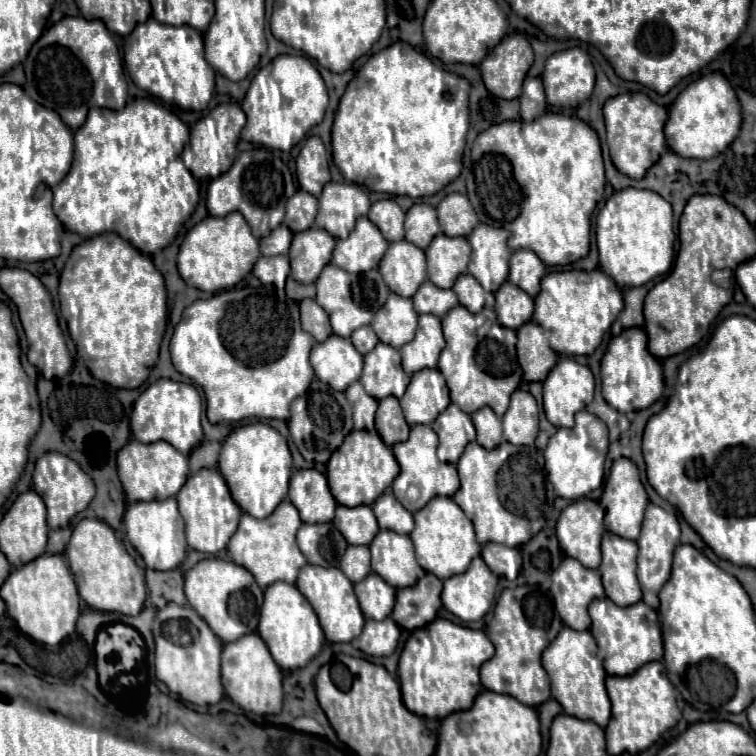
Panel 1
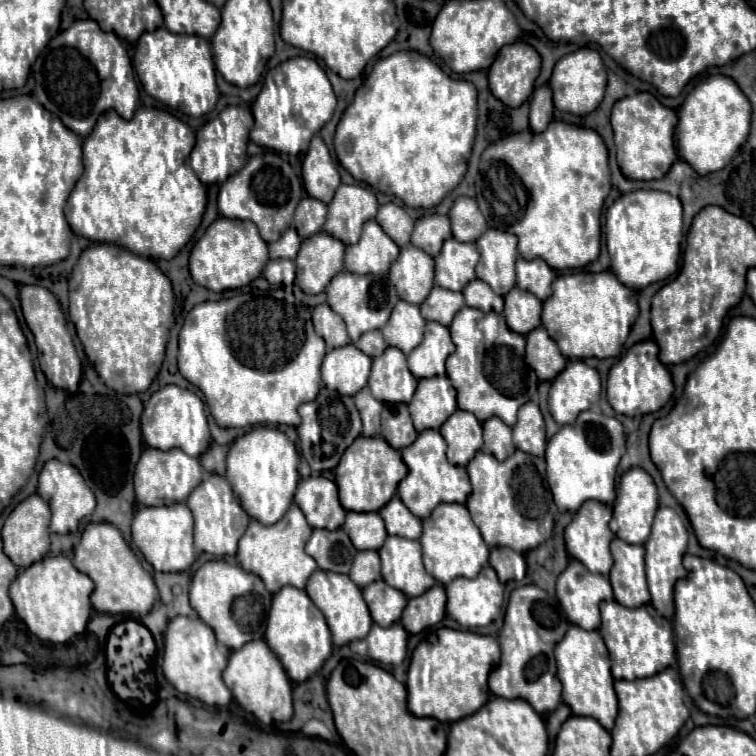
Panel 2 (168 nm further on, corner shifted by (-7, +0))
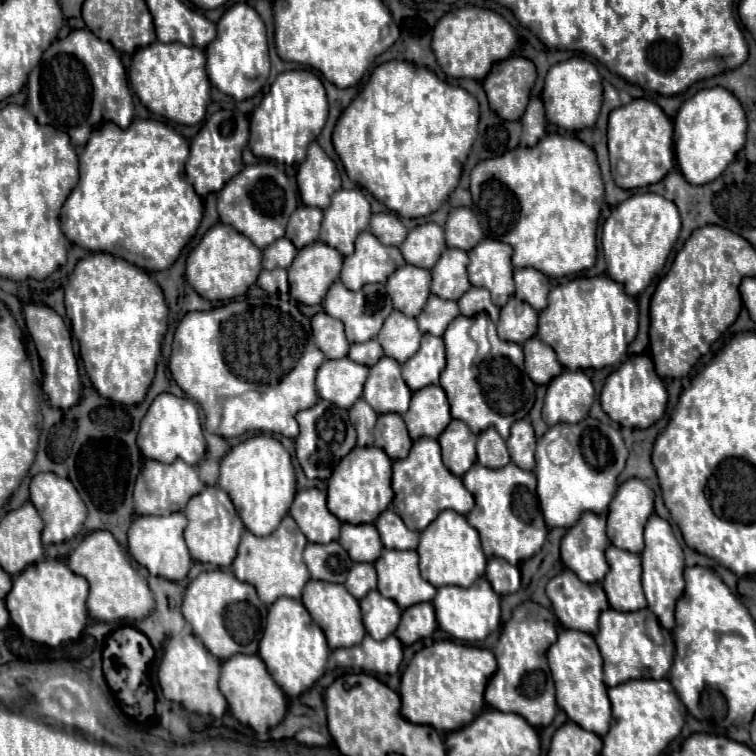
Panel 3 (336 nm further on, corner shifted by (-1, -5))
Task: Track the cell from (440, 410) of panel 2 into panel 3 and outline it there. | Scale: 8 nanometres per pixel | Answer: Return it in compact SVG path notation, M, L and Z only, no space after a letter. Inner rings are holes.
M424 386L414 392L410 410L404 414L410 438L436 438L452 420L446 392L440 386Z

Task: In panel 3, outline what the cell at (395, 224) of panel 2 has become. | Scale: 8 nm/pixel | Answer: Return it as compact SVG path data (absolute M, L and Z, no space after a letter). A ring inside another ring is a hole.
M374 214L370 220L370 232L388 246L400 246L408 234L404 224L396 214Z

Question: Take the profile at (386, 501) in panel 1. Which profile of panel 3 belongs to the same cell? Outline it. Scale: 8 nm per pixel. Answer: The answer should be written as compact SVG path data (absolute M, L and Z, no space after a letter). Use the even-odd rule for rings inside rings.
M388 508L384 510L378 520L374 522L382 542L386 548L396 548L396 550L414 550L418 546L418 538L420 538L420 532L414 532L410 530L402 518L398 518L398 514Z

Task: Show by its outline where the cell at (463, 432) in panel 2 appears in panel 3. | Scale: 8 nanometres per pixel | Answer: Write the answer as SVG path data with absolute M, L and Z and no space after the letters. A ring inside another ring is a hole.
M452 420L438 436L438 442L442 446L444 466L450 468L452 474L462 476L476 462L476 436L470 432L466 422Z

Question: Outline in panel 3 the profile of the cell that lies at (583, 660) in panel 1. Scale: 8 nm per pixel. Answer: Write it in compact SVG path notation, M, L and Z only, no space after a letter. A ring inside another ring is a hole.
M562 630L554 646L548 650L548 664L556 684L556 702L572 722L604 736L610 728L610 700L602 680L602 656L594 638L578 630Z

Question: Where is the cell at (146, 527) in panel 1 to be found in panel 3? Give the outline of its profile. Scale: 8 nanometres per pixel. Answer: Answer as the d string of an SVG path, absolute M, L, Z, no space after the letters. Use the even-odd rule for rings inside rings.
M172 512L168 516L136 516L128 530L128 550L134 560L148 568L150 576L162 576L172 582L180 582L186 578L192 558L186 550L186 542L182 532L186 528L184 512Z

